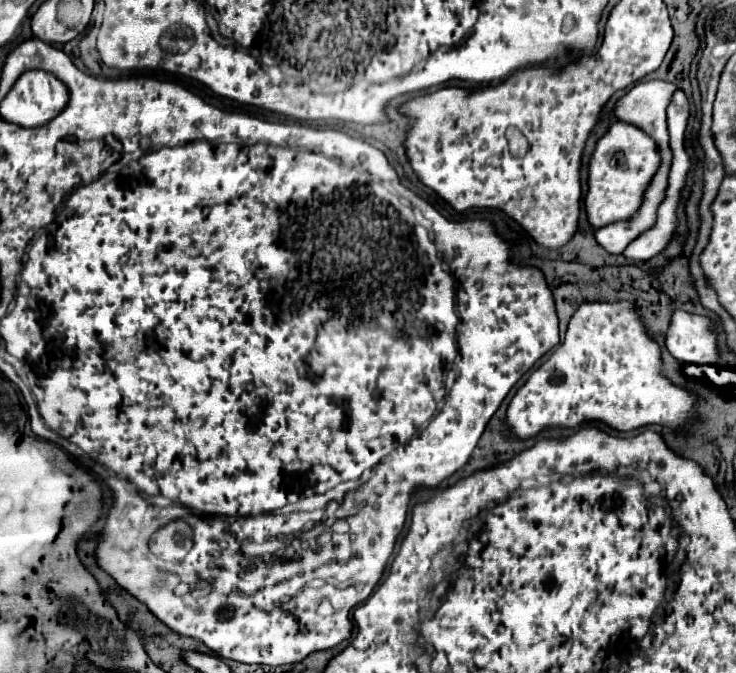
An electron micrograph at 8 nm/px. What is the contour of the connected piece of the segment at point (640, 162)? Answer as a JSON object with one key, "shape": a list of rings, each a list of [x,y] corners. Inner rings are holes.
{"shape":[[[615,122],[595,144],[593,156],[589,160],[587,174],[587,196],[585,210],[591,226],[601,228],[617,220],[629,218],[641,204],[643,190],[647,188],[653,172],[659,166],[657,144],[637,126]]]}

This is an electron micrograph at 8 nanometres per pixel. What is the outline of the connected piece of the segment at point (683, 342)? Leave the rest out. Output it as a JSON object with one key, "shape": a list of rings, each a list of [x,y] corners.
{"shape":[[[673,310],[665,334],[665,346],[673,358],[685,364],[719,364],[713,322],[683,310]]]}

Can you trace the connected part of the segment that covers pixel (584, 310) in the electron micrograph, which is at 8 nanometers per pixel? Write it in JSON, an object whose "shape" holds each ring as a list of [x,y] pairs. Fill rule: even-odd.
{"shape":[[[585,302],[571,318],[565,342],[557,346],[549,360],[545,360],[513,396],[507,410],[507,422],[513,436],[519,438],[531,438],[547,426],[577,426],[583,420],[603,420],[617,430],[633,430],[653,422],[679,428],[693,416],[695,396],[679,386],[673,386],[659,374],[659,368],[661,350],[645,334],[643,324],[633,312],[631,304]]]}

